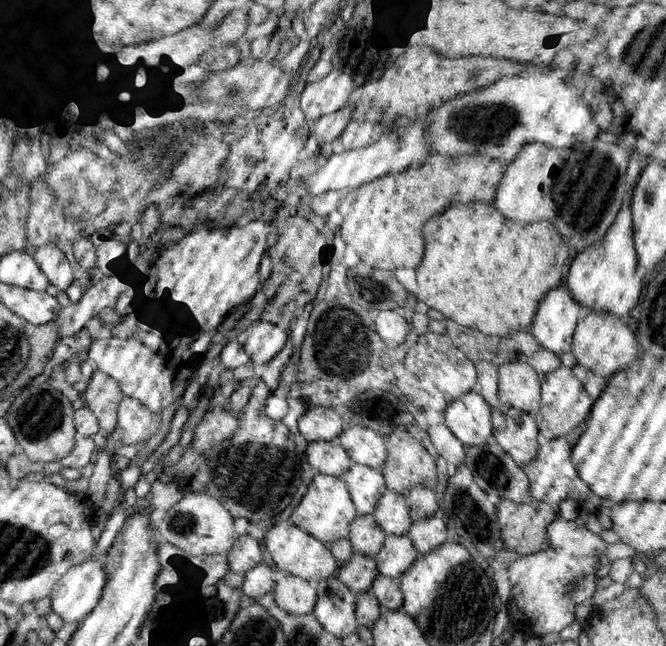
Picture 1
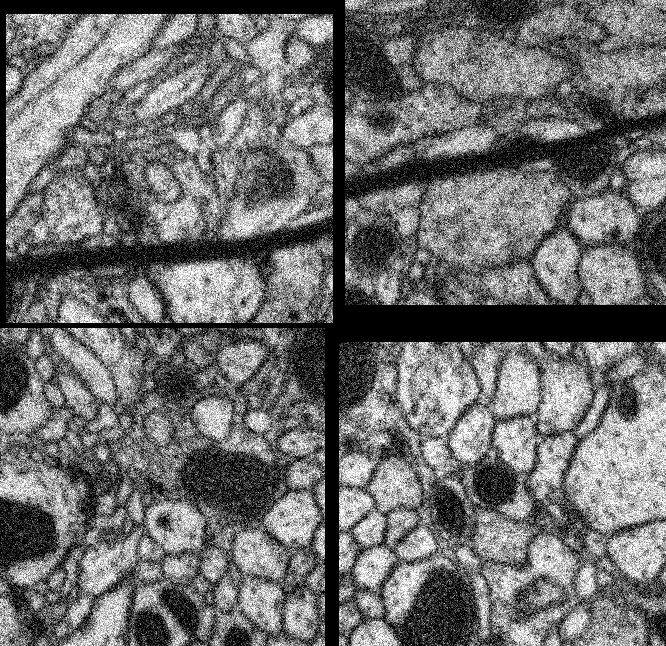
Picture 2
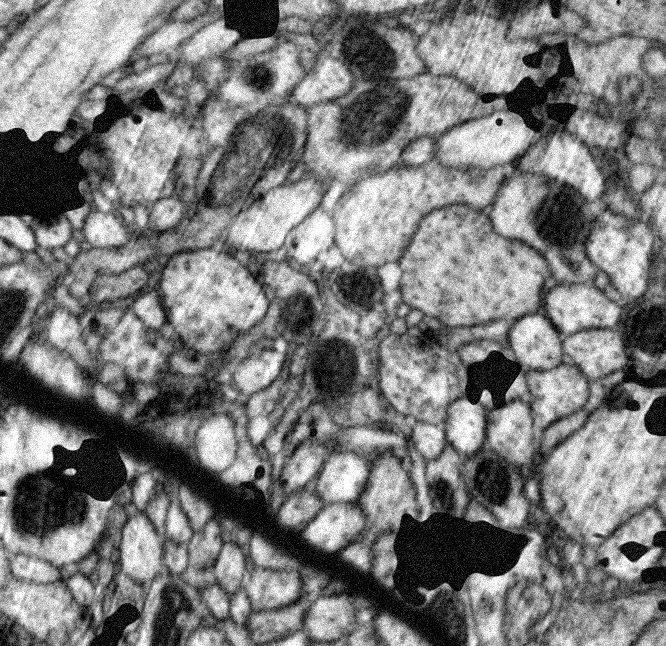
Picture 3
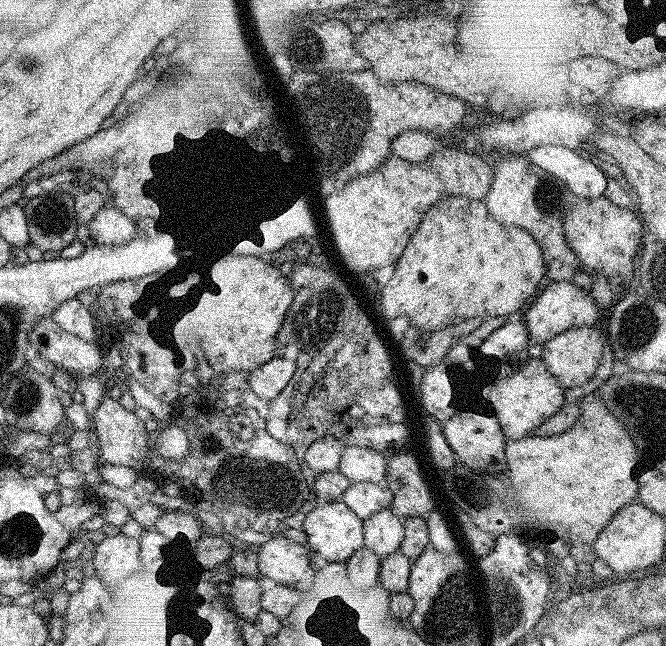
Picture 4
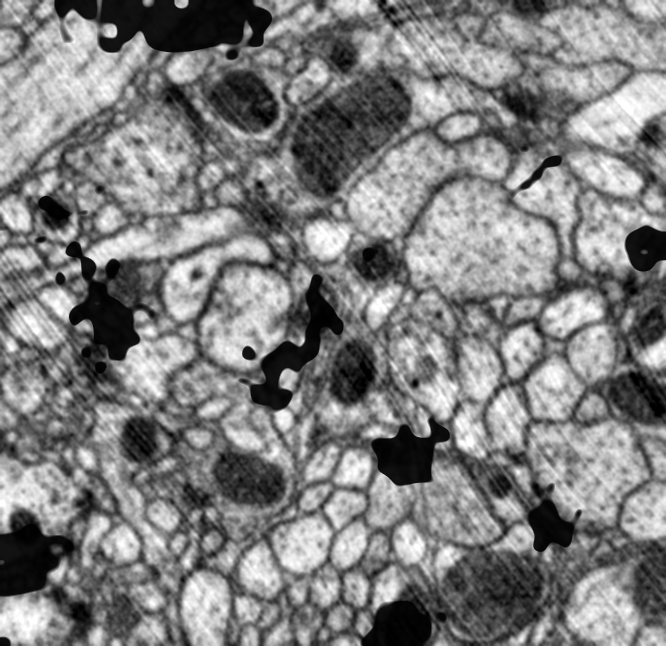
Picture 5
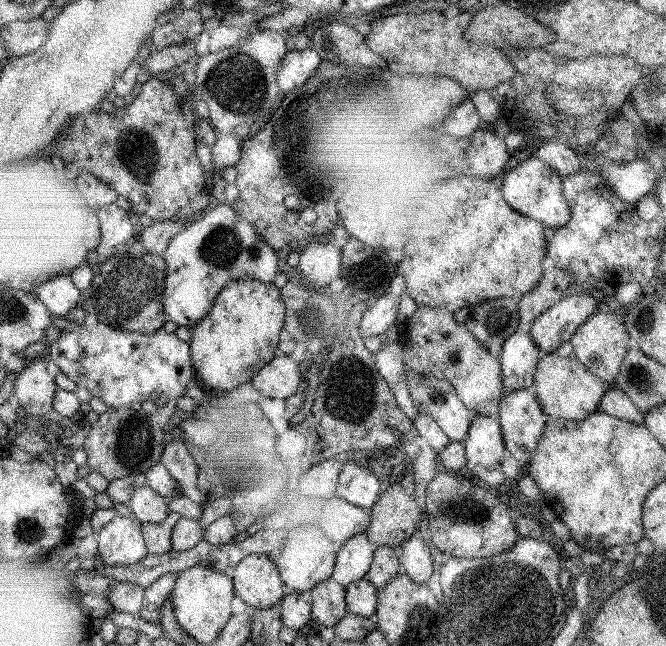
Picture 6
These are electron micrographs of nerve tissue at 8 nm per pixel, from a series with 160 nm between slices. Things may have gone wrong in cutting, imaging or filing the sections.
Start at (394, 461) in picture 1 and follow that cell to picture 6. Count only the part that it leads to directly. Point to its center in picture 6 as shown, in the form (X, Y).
(396, 518)

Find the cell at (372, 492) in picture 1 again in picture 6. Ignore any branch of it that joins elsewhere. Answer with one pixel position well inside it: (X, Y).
(340, 520)

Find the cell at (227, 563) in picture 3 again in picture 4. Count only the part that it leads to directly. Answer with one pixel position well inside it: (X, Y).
(244, 594)

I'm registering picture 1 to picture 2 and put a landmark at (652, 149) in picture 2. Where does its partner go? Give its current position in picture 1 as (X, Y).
(649, 173)

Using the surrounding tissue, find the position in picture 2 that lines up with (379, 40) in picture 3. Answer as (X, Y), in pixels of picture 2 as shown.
(364, 47)

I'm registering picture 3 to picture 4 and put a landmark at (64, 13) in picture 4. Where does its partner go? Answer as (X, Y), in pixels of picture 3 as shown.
(10, 45)

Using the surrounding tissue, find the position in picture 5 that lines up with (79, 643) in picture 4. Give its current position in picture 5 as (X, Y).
(87, 636)

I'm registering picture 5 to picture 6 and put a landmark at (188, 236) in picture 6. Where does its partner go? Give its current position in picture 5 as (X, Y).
(193, 235)

